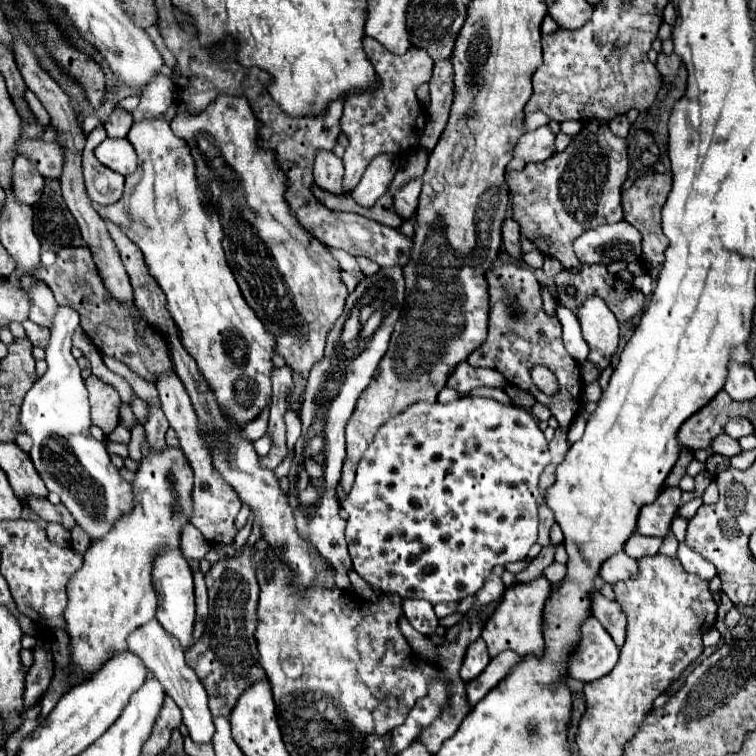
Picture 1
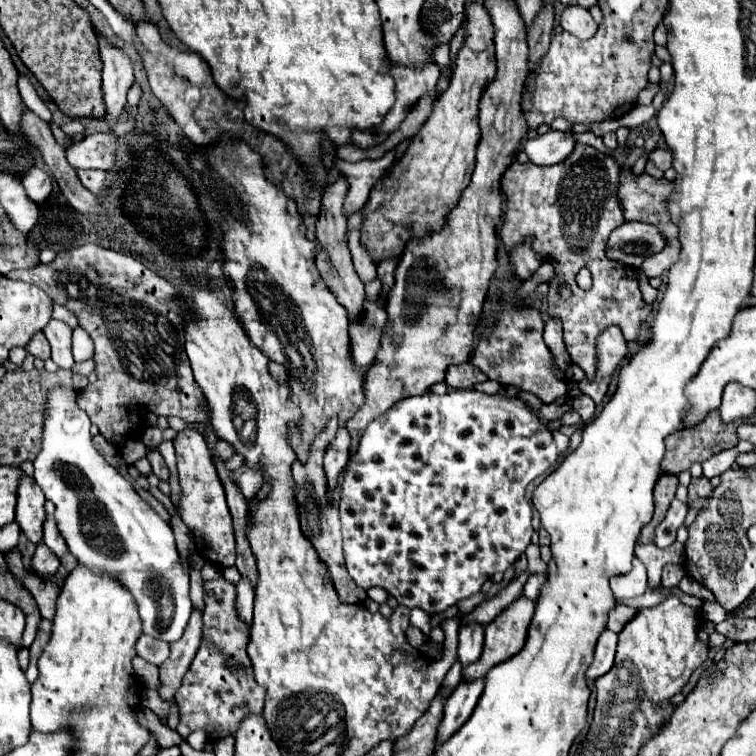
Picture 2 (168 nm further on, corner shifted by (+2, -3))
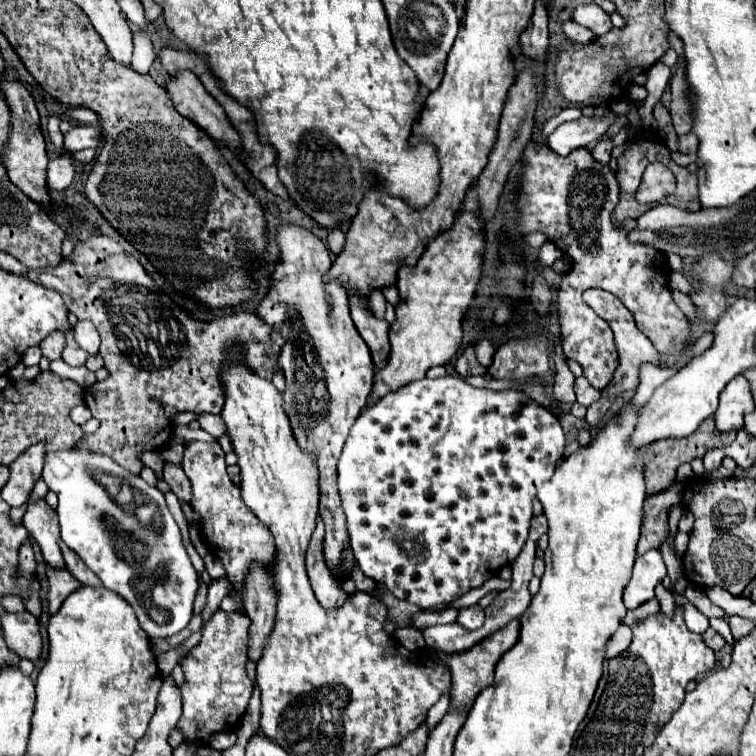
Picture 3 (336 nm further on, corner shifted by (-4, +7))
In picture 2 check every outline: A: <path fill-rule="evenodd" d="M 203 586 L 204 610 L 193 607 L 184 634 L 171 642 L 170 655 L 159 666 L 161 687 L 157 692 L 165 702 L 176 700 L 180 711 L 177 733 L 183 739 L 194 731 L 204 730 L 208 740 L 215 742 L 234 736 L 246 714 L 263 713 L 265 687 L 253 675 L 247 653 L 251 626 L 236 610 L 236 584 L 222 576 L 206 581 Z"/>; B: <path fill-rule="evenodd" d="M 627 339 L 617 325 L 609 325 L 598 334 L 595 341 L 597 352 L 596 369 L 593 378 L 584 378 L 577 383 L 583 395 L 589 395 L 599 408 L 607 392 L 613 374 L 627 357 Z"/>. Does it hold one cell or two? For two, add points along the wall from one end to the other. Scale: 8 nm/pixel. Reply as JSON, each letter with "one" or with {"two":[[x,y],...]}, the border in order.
{"A":{"two":[[203,611],[202,633],[199,646],[189,667],[183,674],[173,699]]},"B":"one"}

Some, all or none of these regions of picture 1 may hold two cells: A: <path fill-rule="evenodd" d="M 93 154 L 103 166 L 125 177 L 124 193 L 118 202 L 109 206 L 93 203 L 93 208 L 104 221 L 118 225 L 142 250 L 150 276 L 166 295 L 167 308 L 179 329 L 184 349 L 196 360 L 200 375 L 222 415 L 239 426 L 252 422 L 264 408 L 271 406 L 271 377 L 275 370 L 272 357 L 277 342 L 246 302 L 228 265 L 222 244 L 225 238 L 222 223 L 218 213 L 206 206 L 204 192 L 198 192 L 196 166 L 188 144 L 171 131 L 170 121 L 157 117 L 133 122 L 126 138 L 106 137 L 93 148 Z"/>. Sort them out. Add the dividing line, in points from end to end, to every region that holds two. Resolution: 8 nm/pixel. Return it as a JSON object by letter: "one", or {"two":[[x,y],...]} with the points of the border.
{"A":{"two":[[126,138],[135,151],[136,165],[133,171],[124,176]]}}

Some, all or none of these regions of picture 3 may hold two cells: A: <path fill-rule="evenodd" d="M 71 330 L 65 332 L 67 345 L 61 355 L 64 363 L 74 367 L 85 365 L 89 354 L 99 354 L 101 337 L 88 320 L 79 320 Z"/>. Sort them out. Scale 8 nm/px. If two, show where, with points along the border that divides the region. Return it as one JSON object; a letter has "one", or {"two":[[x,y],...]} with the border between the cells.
{"A":{"two":[[71,329],[73,340],[88,354]]}}

